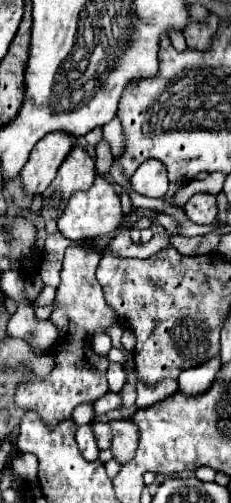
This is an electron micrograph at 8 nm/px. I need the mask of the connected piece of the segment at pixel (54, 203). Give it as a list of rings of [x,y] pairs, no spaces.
[[[73,148],[59,168],[51,186],[43,192],[43,220],[59,220],[71,194],[91,188],[95,180],[95,164],[83,148]]]

